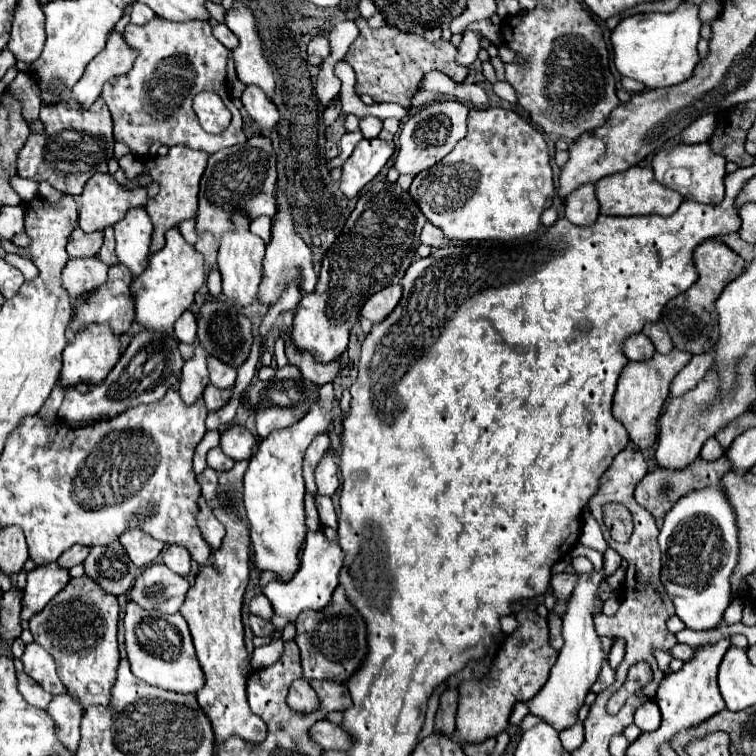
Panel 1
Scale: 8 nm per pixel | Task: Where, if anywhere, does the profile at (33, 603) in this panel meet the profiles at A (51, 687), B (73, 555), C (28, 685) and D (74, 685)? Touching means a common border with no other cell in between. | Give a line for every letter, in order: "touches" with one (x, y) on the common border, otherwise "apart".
A: apart
B: touches (60, 566)
C: apart
D: touches (50, 601)

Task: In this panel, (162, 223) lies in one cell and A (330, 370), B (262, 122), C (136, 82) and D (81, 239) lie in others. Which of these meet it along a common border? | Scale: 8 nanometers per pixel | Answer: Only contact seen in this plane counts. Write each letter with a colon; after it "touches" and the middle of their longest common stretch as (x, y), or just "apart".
A: apart
B: apart
C: touches (191, 148)
D: apart

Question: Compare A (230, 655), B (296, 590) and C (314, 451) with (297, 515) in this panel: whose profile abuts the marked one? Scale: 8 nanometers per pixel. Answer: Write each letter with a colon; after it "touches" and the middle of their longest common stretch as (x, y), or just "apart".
A: touches (249, 539)
B: touches (299, 561)
C: touches (303, 459)

